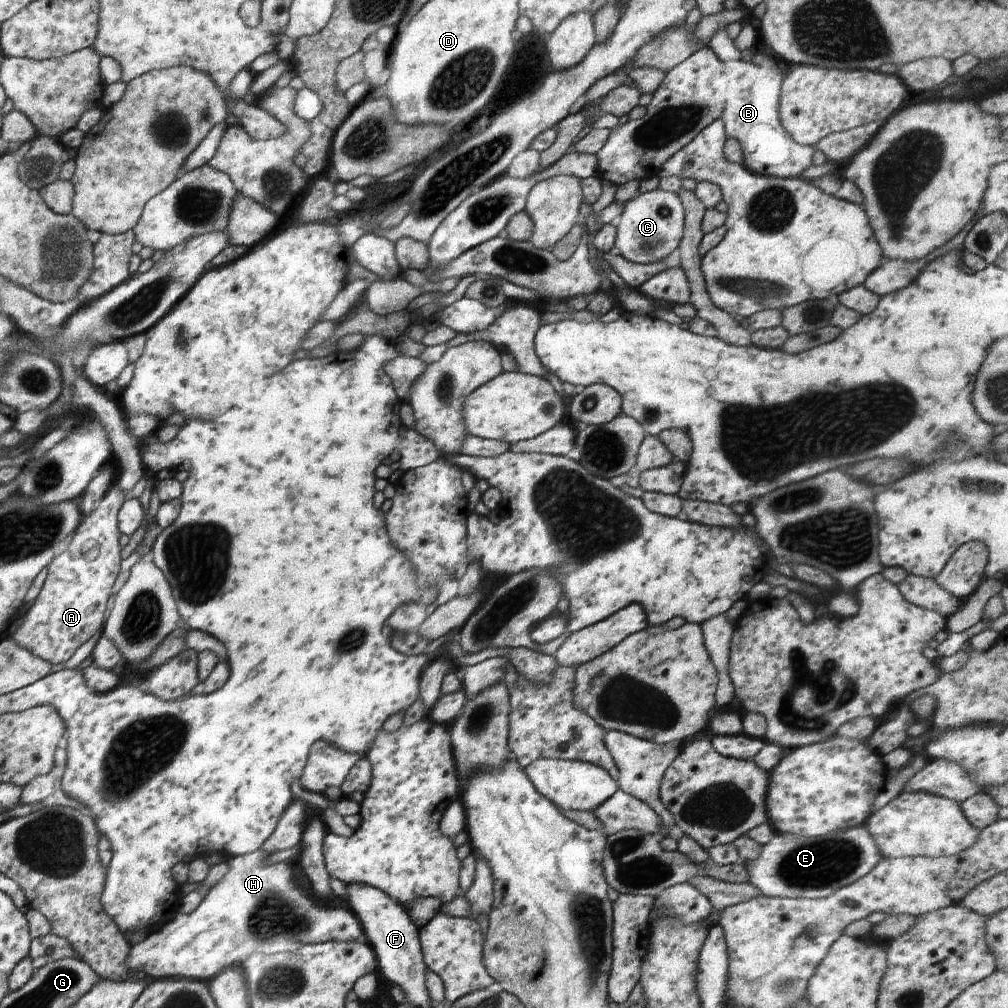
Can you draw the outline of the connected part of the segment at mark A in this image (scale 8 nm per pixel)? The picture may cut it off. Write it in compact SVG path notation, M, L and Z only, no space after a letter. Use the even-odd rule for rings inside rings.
M117 484L110 487L103 499L94 504L94 510L82 520L82 524L78 524L70 546L47 567L48 574L40 594L24 614L18 630L10 635L16 644L34 653L34 656L42 657L50 664L66 662L86 640L102 630L106 602L112 596L112 584L122 560L117 515L125 499L126 492L122 492Z

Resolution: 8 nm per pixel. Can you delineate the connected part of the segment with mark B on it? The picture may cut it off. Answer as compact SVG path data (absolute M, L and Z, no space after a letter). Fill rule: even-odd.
M778 61L778 66L758 66L750 63L750 72L738 80L732 96L726 99L721 120L727 138L740 142L743 152L742 164L756 174L773 177L800 178L812 166L815 147L794 142L792 136L782 128L778 106L780 88L790 72L790 65ZM781 66L784 66L784 69Z

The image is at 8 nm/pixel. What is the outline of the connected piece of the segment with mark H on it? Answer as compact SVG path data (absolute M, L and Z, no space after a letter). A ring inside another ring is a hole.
M257 850L252 854L247 854L246 856L237 856L227 859L229 866L226 876L222 878L220 882L217 882L209 891L203 894L202 902L192 911L190 914L182 914L180 912L174 914L162 928L157 932L152 932L146 935L145 939L130 947L130 954L128 954L128 964L129 972L144 972L144 975L148 974L152 980L158 978L182 978L188 980L205 981L209 982L213 979L219 972L230 970L234 964L246 960L250 954L260 952L266 955L273 955L276 953L285 952L296 952L299 945L314 944L314 943L324 943L326 941L336 941L336 942L366 942L369 943L366 934L364 934L362 925L360 921L355 917L350 911L341 907L330 907L325 904L319 904L314 896L308 897L305 895L304 891L300 886L296 886L292 879L292 868L288 865L288 862L277 862L274 864L266 864L266 858L269 854L262 852L262 850Z

